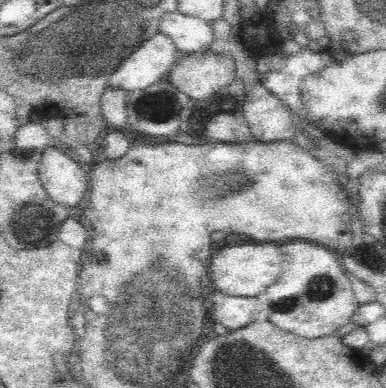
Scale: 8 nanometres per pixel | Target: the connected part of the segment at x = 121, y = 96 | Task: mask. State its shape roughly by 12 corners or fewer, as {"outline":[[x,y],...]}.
{"outline":[[107,88],[100,97],[106,129],[127,125],[127,92]]}

